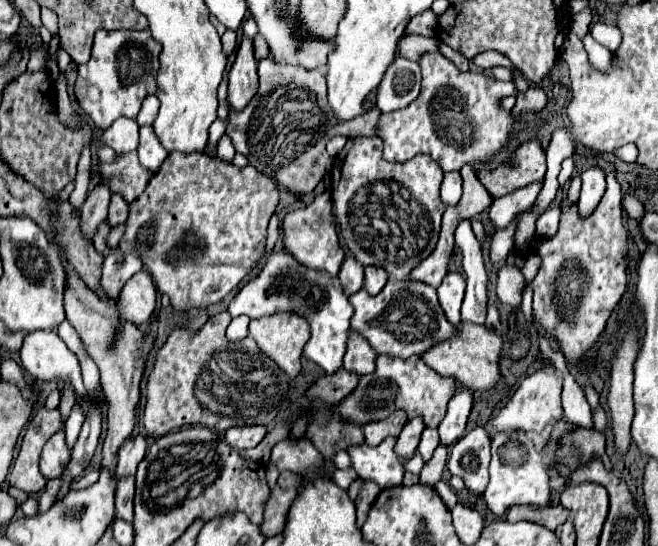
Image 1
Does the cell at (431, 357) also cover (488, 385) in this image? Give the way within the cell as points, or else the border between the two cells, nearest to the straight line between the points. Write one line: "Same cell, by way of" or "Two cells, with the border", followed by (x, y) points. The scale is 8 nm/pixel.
Same cell, by way of (470, 364)

